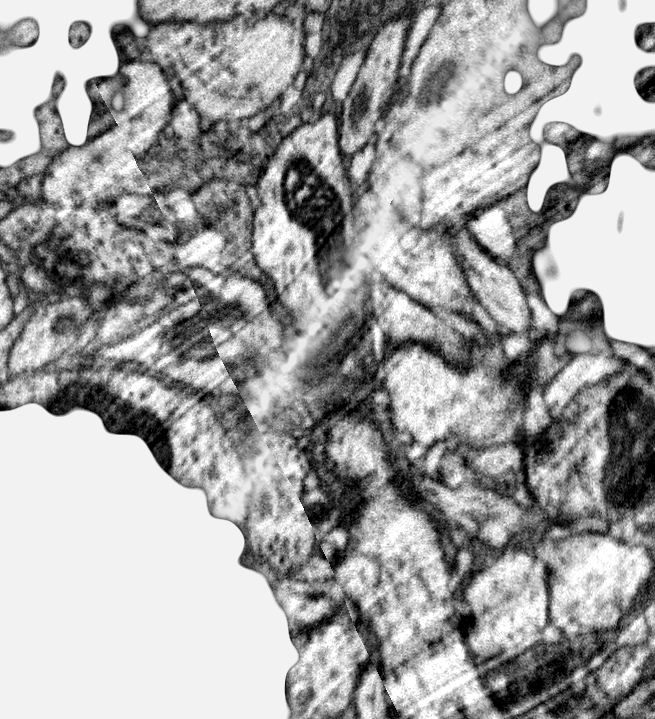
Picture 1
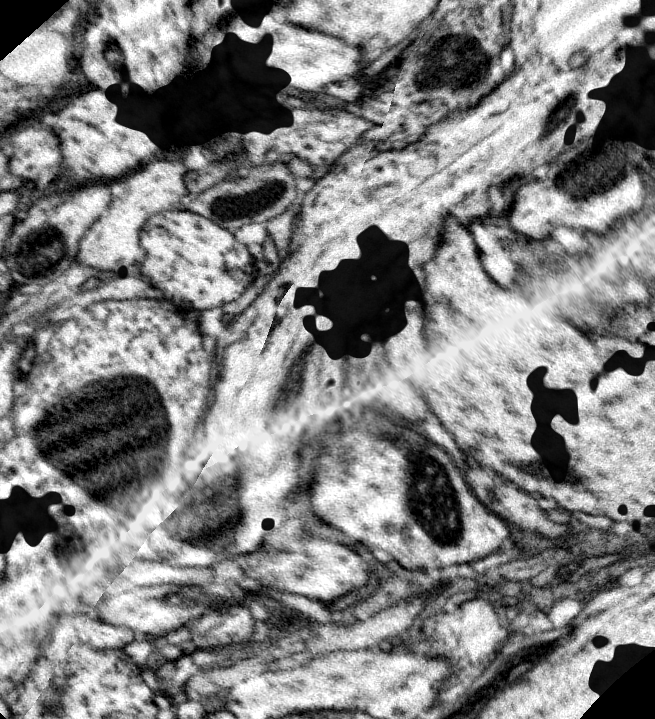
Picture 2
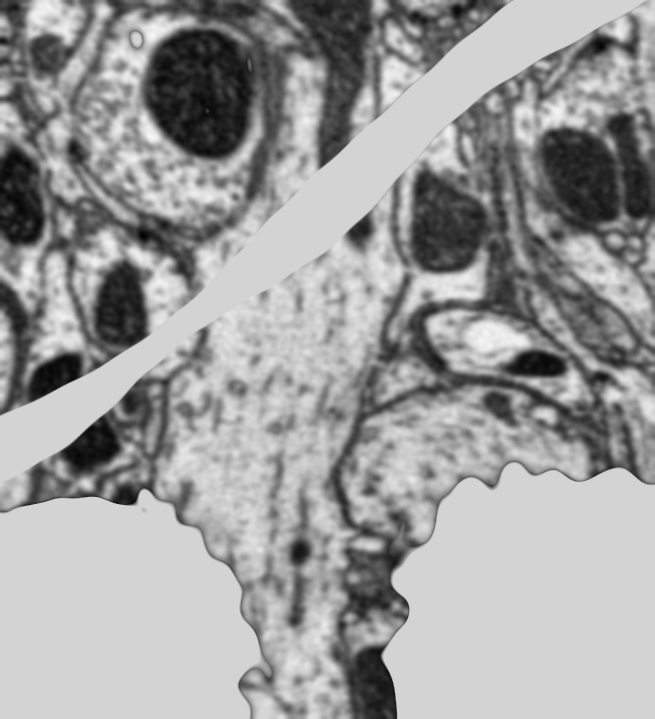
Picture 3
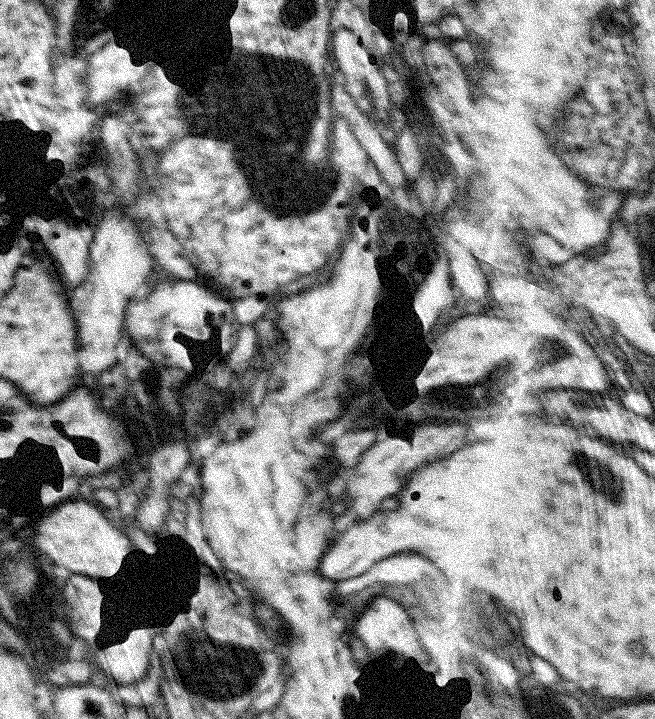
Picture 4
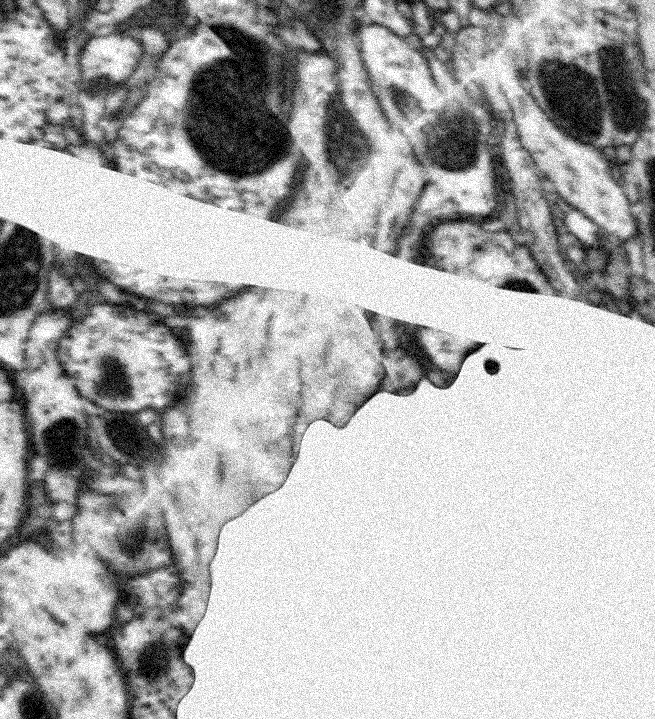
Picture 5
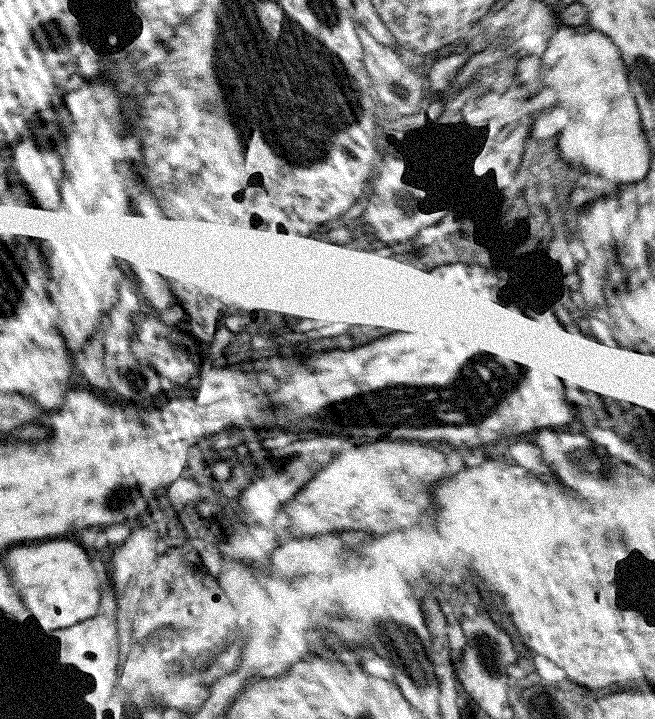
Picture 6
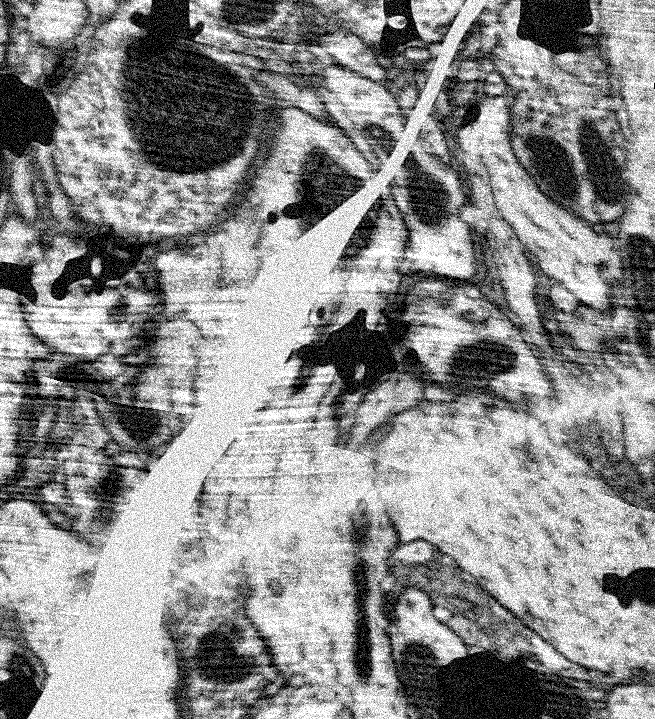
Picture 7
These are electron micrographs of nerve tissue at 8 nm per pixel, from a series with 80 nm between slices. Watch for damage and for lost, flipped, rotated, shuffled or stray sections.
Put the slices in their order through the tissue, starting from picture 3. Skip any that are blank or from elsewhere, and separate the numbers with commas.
3, 5, 7, 2, 4, 1, 6

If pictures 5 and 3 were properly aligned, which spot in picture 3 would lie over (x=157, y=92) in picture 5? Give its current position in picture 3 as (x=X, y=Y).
(x=118, y=60)

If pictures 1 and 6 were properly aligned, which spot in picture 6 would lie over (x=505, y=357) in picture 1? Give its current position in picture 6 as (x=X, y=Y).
(x=253, y=533)

